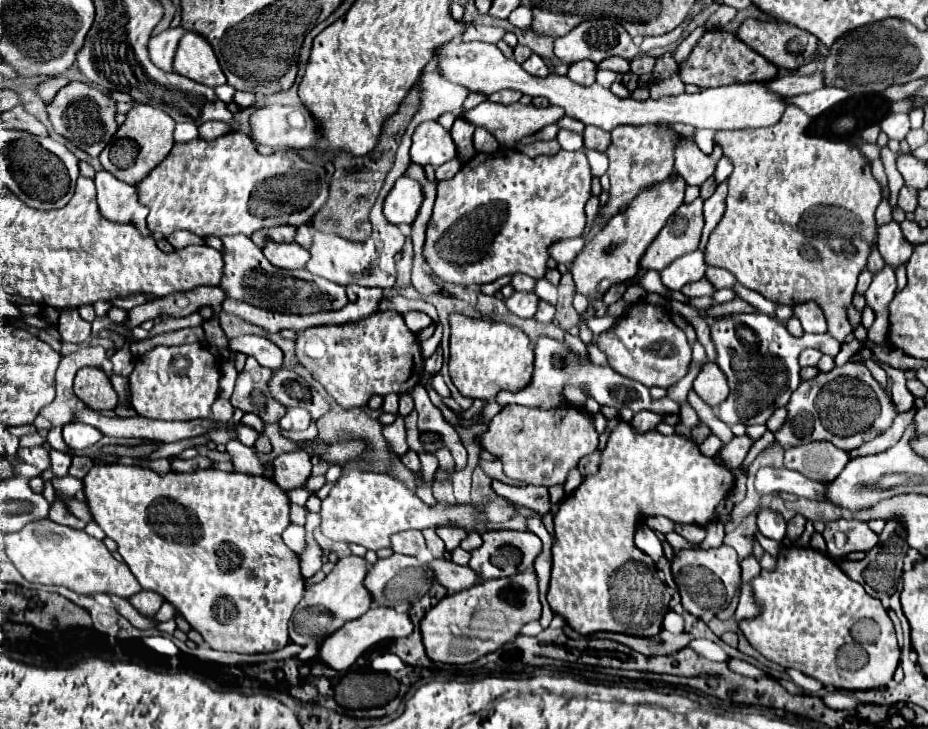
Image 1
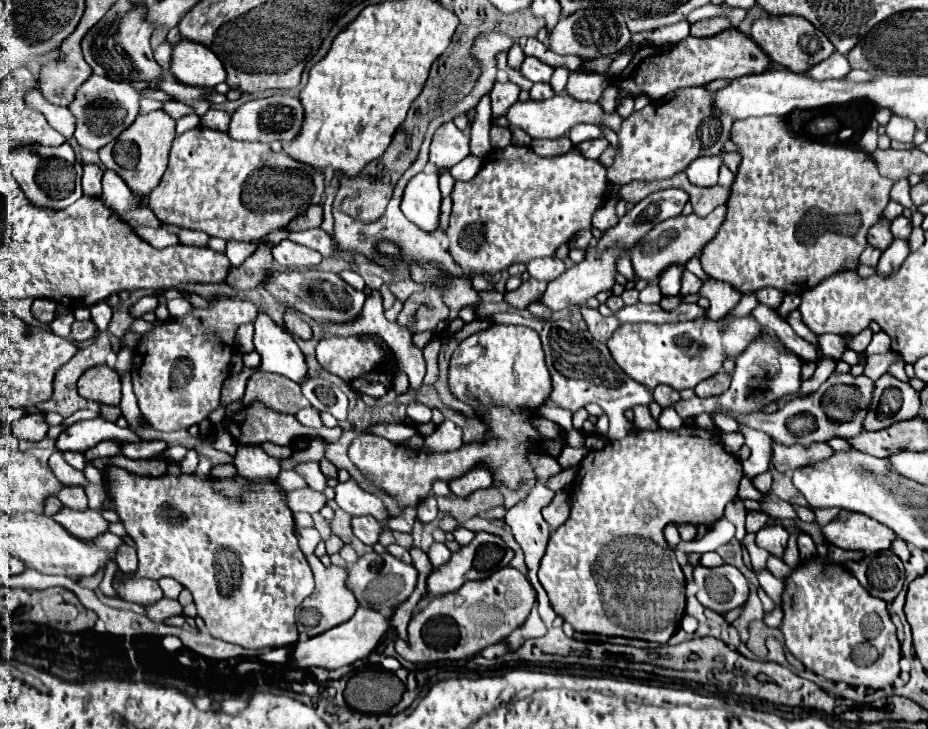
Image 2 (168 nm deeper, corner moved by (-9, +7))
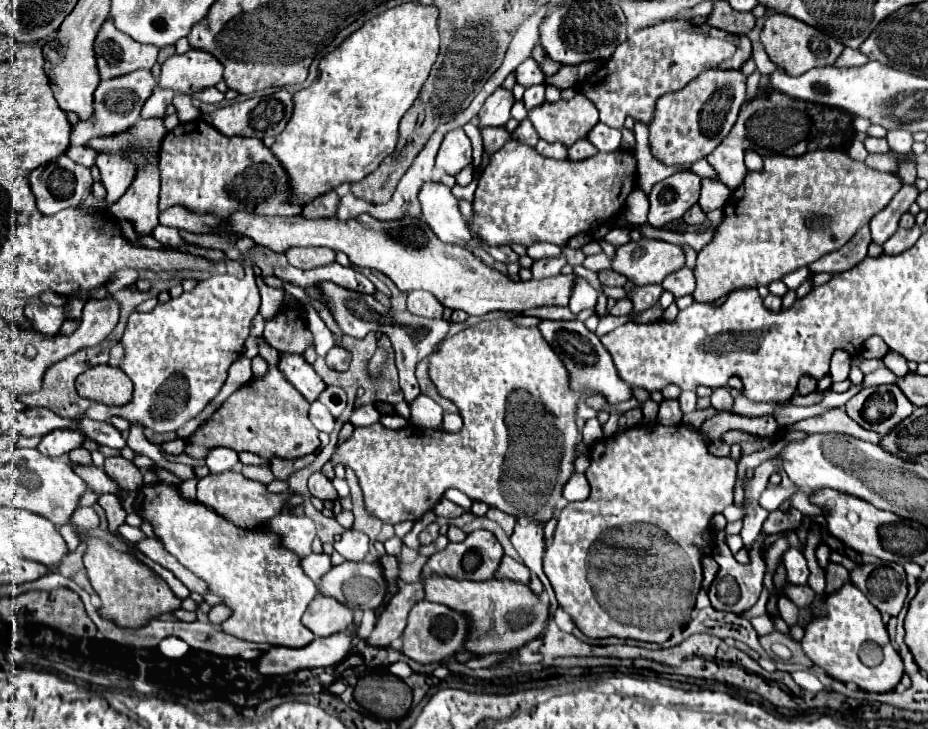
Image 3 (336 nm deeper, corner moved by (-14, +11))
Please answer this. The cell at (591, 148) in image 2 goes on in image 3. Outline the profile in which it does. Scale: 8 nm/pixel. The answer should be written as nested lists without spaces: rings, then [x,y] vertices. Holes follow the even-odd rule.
[[[578,140],[574,146],[570,146],[568,150],[568,160],[584,160],[594,156],[598,150],[592,148],[592,144],[588,140]]]

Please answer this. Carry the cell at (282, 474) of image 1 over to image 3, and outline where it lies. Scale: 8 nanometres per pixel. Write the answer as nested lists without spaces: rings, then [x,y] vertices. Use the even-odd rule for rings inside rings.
[[[316,472],[310,476],[308,480],[308,490],[312,496],[320,498],[320,500],[338,500],[338,492],[334,490],[332,482],[322,474],[322,472]]]

